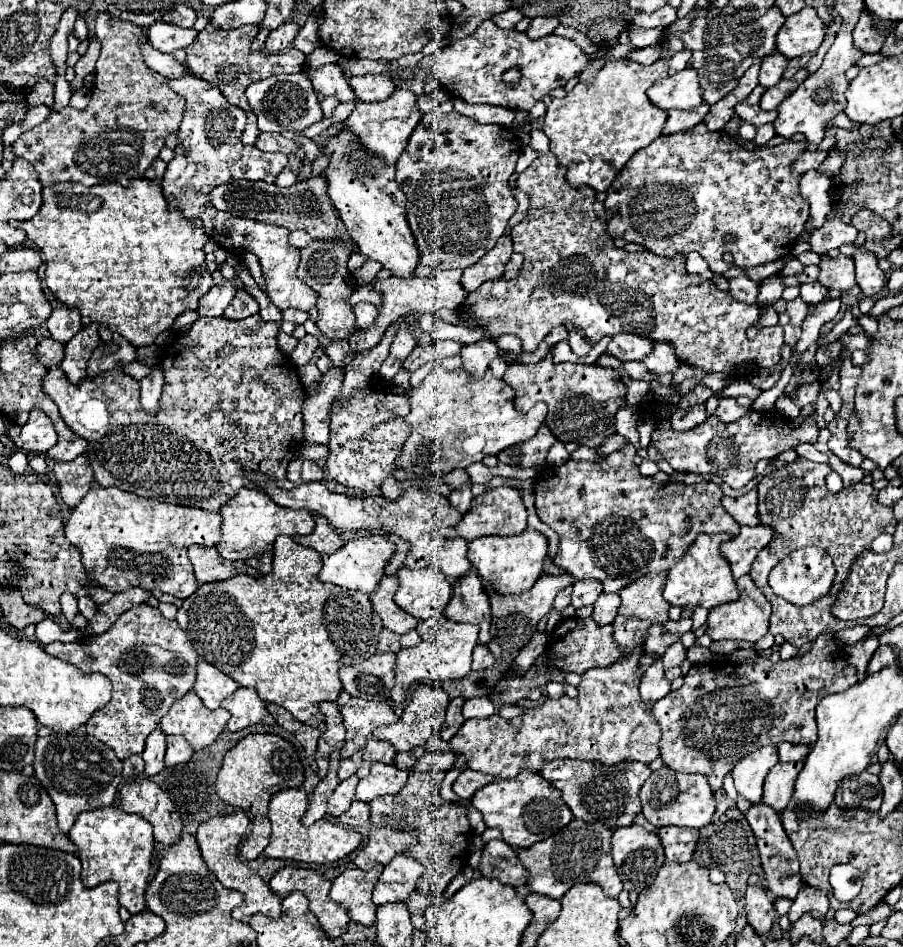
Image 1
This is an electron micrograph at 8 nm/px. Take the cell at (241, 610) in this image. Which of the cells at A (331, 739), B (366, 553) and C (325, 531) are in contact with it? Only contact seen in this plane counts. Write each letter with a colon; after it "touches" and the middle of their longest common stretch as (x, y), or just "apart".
A: touches (321, 712)
B: touches (337, 584)
C: touches (306, 546)

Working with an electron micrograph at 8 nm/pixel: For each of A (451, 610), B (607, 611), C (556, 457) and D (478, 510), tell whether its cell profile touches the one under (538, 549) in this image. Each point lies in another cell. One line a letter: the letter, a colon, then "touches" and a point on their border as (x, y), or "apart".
A: touches (478, 575)
B: apart
C: apart
D: touches (498, 535)

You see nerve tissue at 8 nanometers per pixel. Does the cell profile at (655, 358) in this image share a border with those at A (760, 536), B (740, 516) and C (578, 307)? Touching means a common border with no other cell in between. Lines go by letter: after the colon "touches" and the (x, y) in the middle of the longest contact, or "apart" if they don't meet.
A: apart
B: apart
C: touches (673, 347)

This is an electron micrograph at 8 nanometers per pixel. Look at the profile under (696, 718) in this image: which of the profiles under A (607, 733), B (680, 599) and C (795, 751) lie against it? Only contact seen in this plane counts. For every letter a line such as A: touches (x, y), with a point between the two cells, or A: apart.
A: touches (658, 726)
B: apart
C: touches (794, 742)

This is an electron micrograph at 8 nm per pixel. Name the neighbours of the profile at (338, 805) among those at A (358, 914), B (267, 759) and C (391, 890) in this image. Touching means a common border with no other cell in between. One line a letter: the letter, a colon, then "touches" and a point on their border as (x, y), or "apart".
A: apart
B: apart
C: apart

